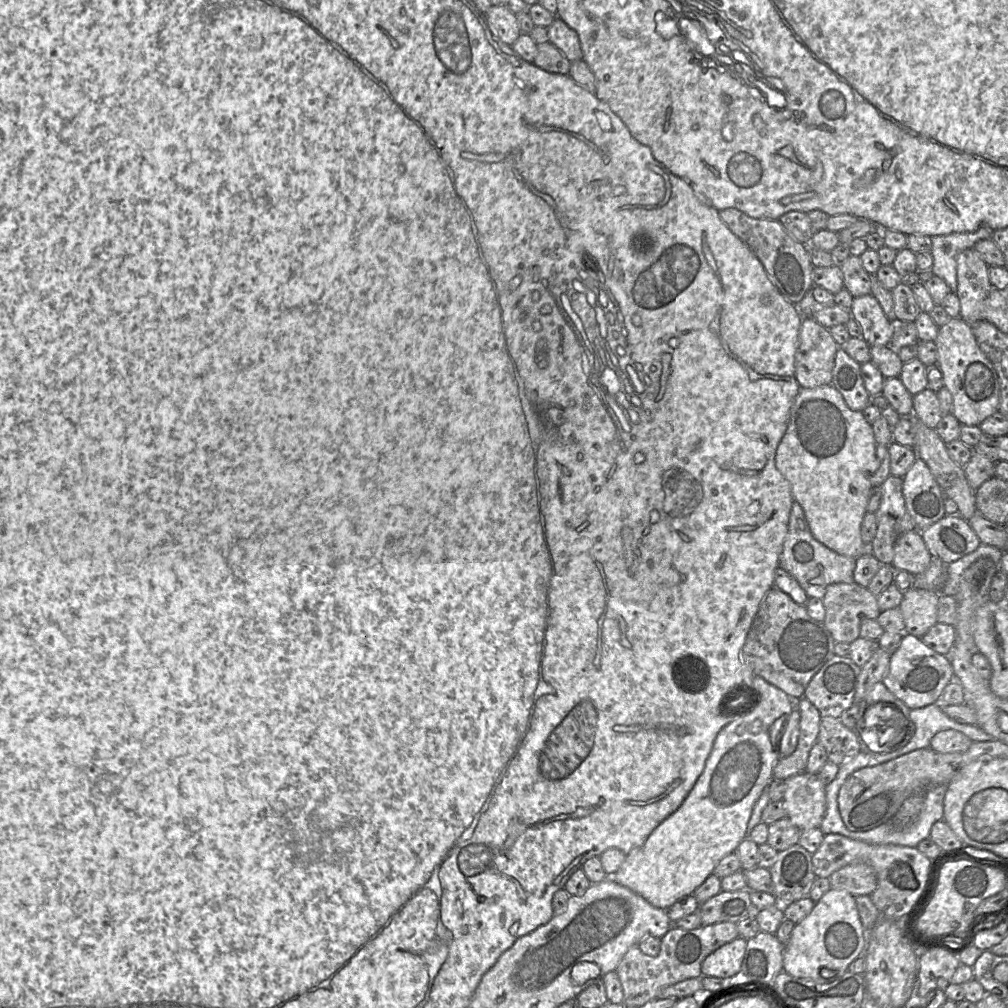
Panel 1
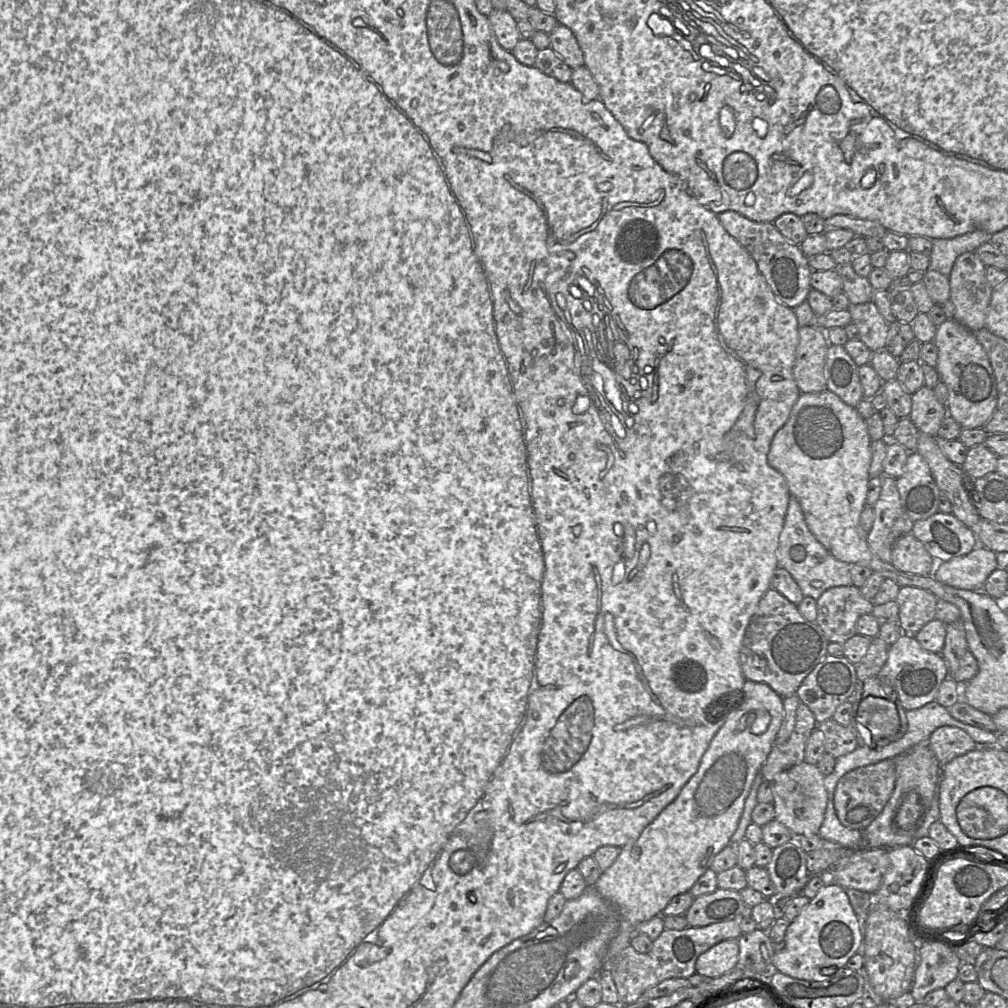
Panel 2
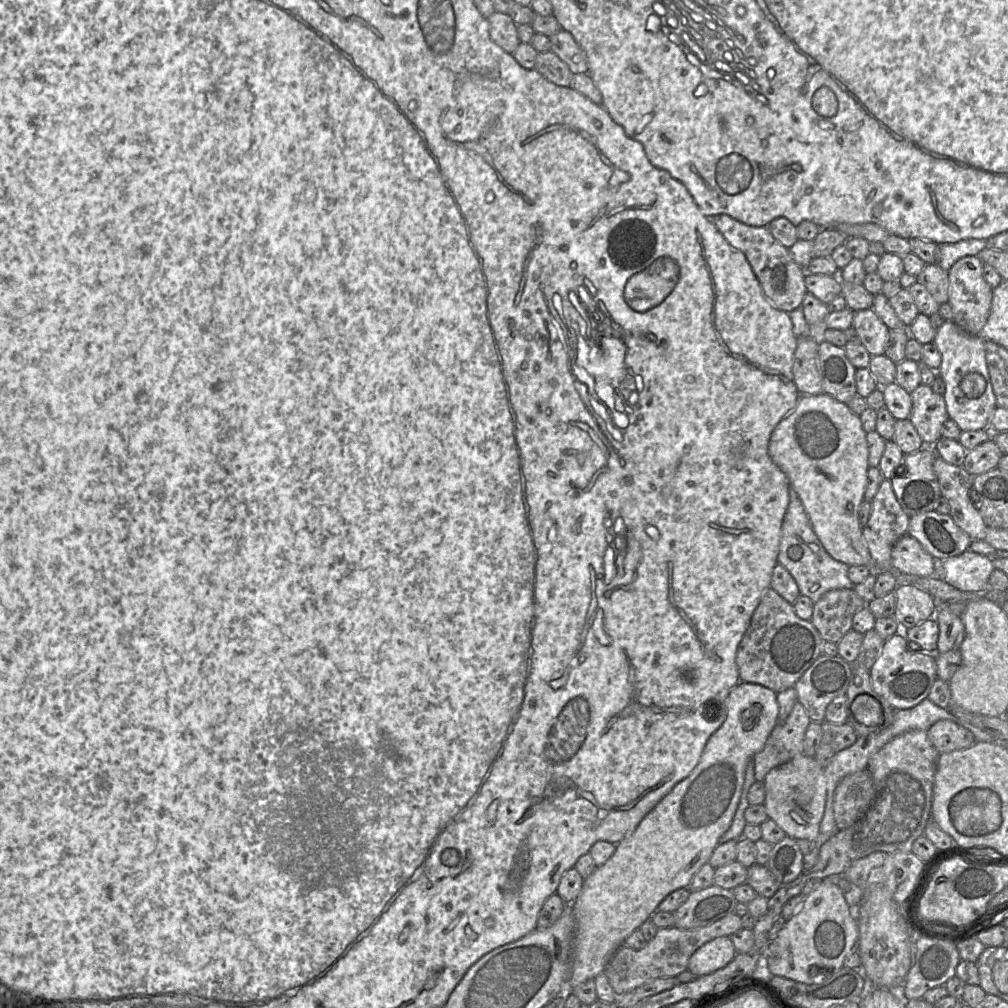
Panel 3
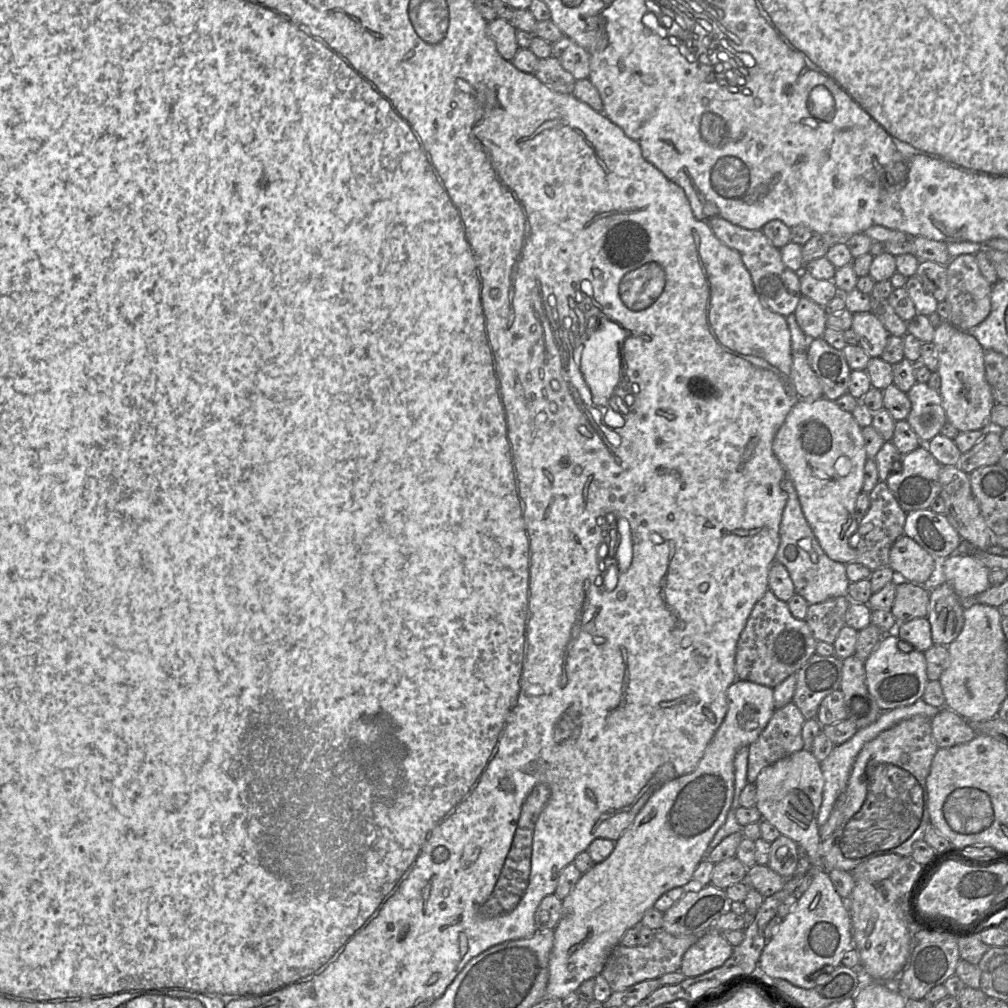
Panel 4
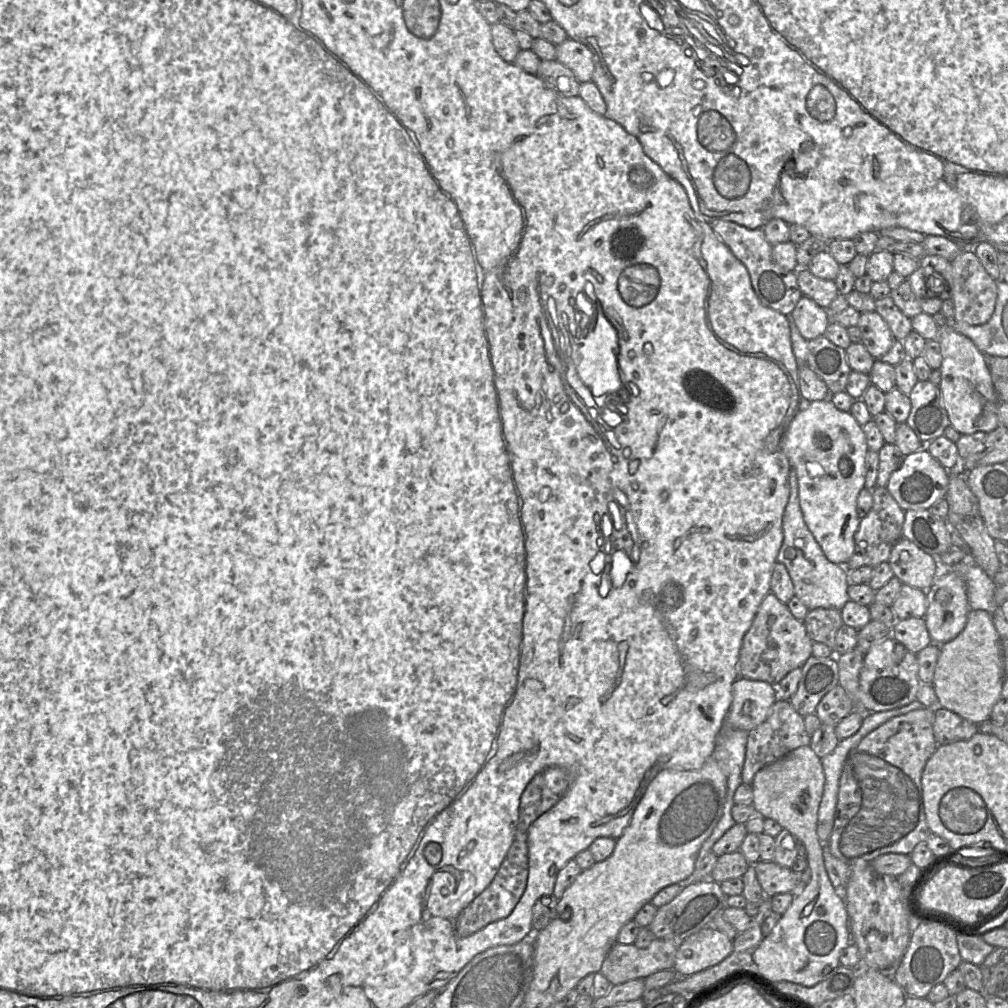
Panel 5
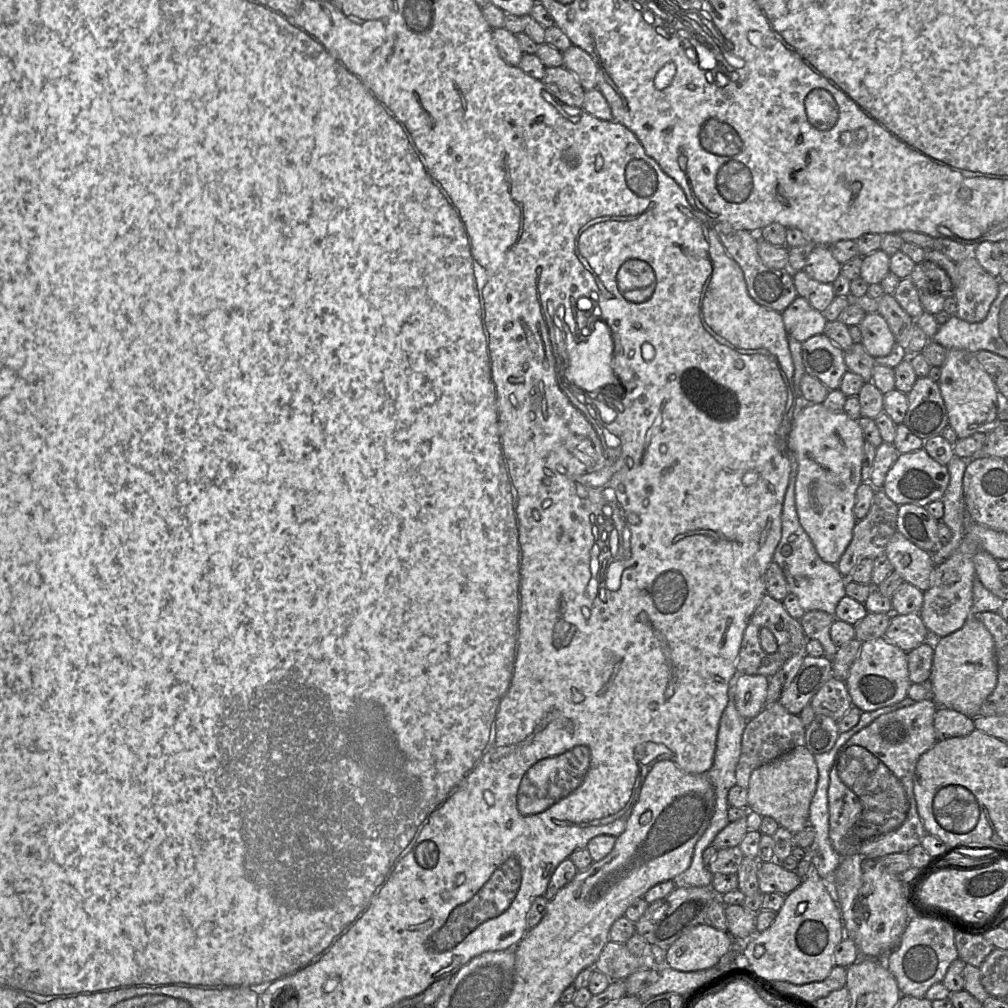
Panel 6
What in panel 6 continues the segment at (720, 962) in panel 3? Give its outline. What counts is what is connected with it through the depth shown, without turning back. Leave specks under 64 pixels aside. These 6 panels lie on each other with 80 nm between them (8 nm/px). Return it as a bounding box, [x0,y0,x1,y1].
[666,924,733,972]

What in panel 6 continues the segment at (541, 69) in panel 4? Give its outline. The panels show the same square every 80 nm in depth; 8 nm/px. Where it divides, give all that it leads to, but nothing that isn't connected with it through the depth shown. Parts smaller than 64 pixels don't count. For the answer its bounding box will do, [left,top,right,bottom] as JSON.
[541,66,585,108]

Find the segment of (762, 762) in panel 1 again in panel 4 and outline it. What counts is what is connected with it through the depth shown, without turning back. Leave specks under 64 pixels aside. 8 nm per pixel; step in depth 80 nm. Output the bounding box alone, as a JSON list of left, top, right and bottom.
[546,679,775,999]

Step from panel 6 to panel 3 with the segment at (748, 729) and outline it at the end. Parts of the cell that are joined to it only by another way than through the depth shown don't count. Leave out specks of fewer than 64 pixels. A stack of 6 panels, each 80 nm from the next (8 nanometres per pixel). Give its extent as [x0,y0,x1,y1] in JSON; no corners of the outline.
[752,701,810,781]

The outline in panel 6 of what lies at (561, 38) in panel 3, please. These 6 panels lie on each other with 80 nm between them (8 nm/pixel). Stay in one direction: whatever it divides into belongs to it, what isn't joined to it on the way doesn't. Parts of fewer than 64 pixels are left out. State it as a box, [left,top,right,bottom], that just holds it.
[562,44,597,91]

